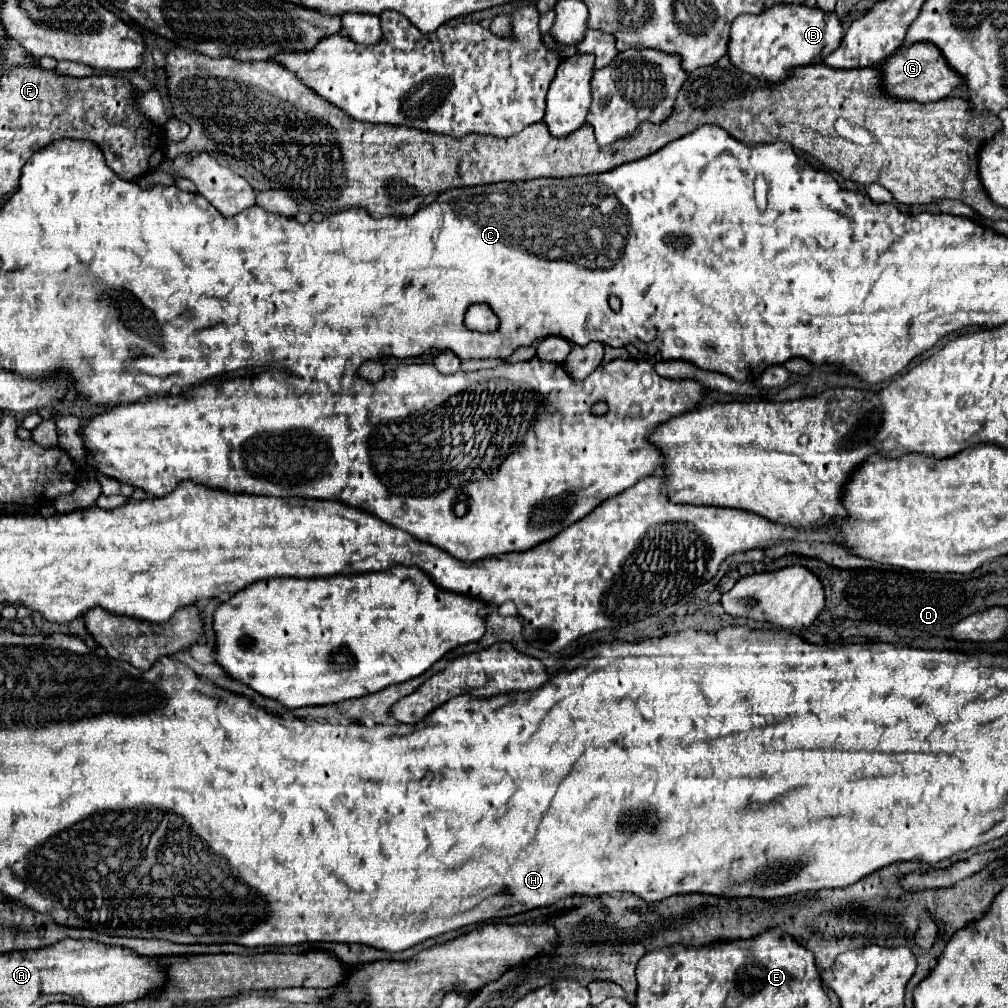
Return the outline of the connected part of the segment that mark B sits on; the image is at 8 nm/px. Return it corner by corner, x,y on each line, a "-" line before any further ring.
777,4
777,6
763,10
757,16
739,16
735,20
733,28
731,28
731,40
729,40
727,54
733,60
733,64
737,68
741,68
743,72
757,76
759,80
777,84
777,82
783,82
785,78
789,78
797,66
821,64
825,60
825,56
829,56
839,46
841,38
843,38
843,28
841,28
841,22
835,16
835,12
825,14
819,8
809,8
803,4

